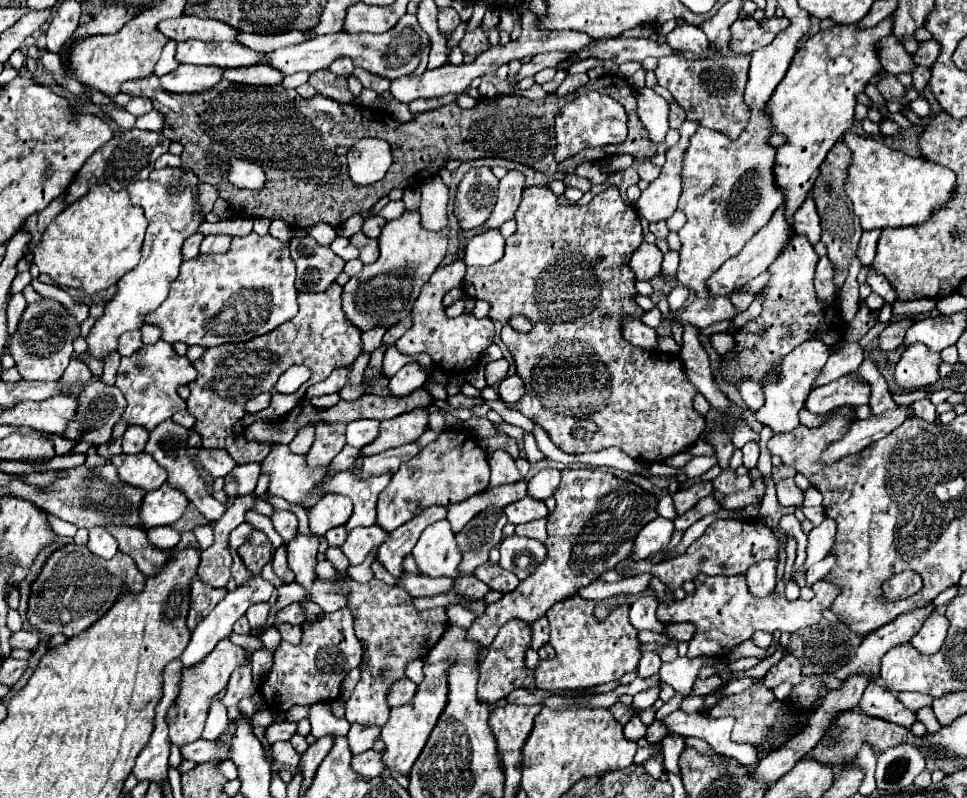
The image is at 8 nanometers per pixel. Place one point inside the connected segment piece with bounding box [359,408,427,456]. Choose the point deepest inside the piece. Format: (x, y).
(407, 427)

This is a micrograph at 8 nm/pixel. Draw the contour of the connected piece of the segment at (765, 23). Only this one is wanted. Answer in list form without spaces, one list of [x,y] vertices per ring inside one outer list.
[[[769,18],[769,20],[761,20],[761,26],[763,26],[763,30],[769,30],[769,32],[773,32],[773,34],[779,34],[781,30],[785,30],[785,28],[789,28],[789,20],[787,18]]]

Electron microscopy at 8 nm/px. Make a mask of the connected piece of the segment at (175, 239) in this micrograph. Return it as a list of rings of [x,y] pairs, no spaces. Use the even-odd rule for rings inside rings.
[[[163,168],[153,170],[147,180],[135,182],[127,188],[131,202],[145,210],[149,228],[141,248],[139,264],[119,278],[115,296],[105,304],[103,316],[97,318],[89,336],[85,336],[89,354],[95,360],[103,362],[111,352],[117,352],[117,338],[123,332],[139,330],[143,326],[145,316],[151,314],[167,298],[169,288],[177,278],[179,266],[183,262],[183,242],[185,238],[195,234],[197,228],[205,222],[205,216],[201,214],[201,204],[197,202],[199,186],[201,182],[195,172],[183,168]]]

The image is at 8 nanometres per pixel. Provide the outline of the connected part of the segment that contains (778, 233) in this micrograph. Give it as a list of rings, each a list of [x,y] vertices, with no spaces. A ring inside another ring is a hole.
[[[785,202],[781,204],[781,208],[777,208],[777,212],[773,214],[773,218],[769,220],[769,224],[765,228],[761,228],[761,232],[757,232],[757,236],[753,236],[747,246],[731,260],[727,260],[717,274],[713,274],[707,280],[707,288],[713,296],[729,296],[735,288],[745,286],[749,280],[753,280],[755,276],[759,276],[763,270],[767,270],[771,266],[773,260],[777,260],[781,256],[781,250],[785,248],[785,242],[789,242],[789,234],[795,234],[791,220],[785,218]]]

